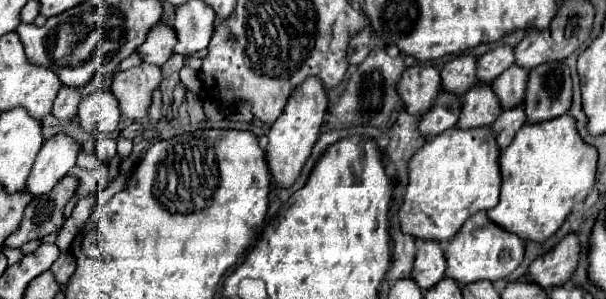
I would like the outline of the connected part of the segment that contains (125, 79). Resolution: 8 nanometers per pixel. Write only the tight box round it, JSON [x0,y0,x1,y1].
[110,64,162,120]

